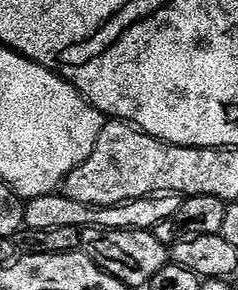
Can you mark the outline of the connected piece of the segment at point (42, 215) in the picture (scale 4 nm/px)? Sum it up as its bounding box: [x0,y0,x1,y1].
[25,192,183,230]

